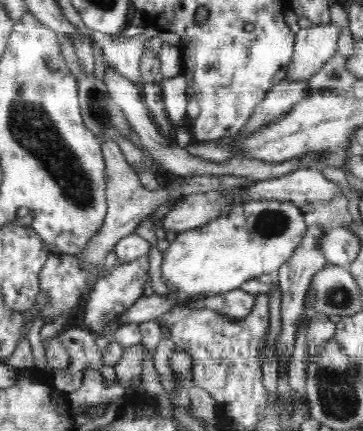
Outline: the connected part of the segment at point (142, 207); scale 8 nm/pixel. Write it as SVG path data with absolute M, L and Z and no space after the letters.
M101 140L102 155L106 166L106 203L107 214L103 220L103 226L99 228L95 236L89 240L86 248L83 248L81 254L75 254L77 259L81 259L83 265L103 264L109 251L114 250L114 246L125 236L135 232L139 223L152 214L163 204L173 204L182 197L195 194L195 192L211 192L211 190L231 190L231 188L246 188L253 181L250 178L242 176L196 176L175 178L168 186L159 187L157 190L149 190L139 181L139 177L133 171L131 165L123 156L117 142L112 140Z

